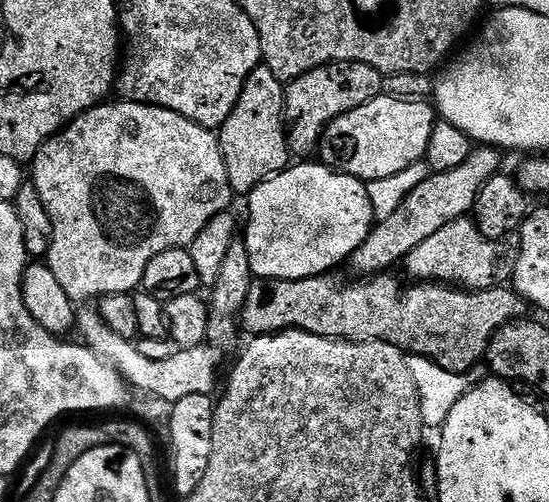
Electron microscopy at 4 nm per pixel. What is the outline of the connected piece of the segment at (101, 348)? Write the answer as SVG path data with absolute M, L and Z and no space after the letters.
M80 312L77 317L78 332L83 332L82 340L87 348L98 353L105 361L110 361L123 380L132 390L140 389L159 401L174 403L185 399L188 395L214 394L215 384L219 381L219 364L222 363L224 354L206 343L192 349L179 349L173 355L173 359L161 359L157 363L154 359L145 359L145 355L139 353L138 344L126 341L117 331L113 331L98 312Z

